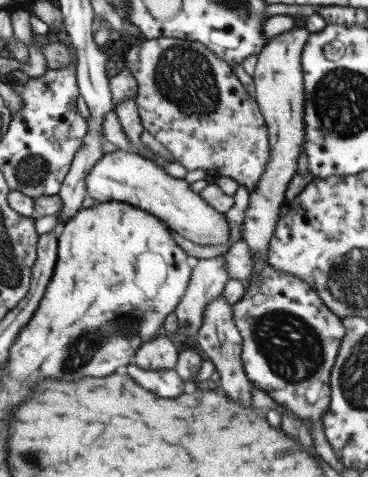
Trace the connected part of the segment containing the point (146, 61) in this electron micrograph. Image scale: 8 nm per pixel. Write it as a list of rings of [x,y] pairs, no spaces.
[[[173,37],[157,38],[131,46],[126,53],[125,69],[130,69],[133,72],[133,78],[137,80],[138,93],[134,98],[135,102],[137,102],[138,114],[145,131],[149,131],[173,155],[175,162],[181,163],[188,171],[204,169],[211,175],[230,177],[233,181],[237,181],[239,185],[243,185],[250,194],[257,189],[257,185],[261,181],[261,175],[265,173],[265,167],[267,167],[269,157],[271,157],[269,130],[267,130],[267,124],[265,124],[265,118],[261,114],[257,98],[249,95],[241,81],[238,80],[235,72],[233,72],[232,67],[224,59],[219,58],[215,52],[211,51],[211,48],[207,48],[203,43],[195,40],[175,39]]]

